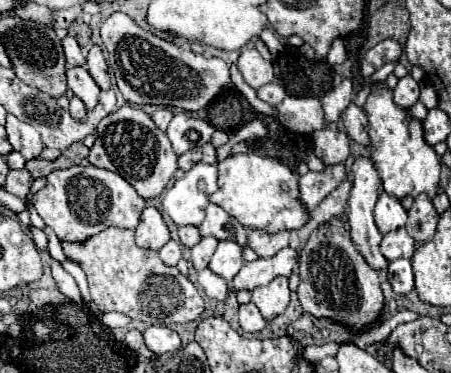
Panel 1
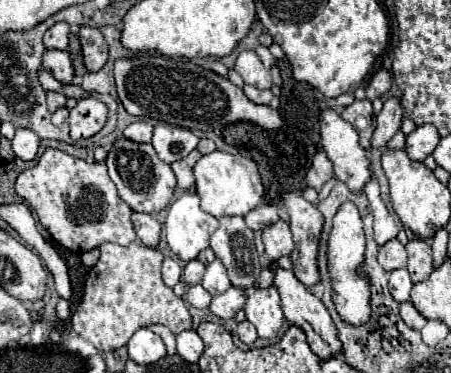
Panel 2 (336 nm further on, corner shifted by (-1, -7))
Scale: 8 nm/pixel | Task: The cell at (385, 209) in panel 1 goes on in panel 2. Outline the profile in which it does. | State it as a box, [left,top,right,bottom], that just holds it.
[364,177,398,245]

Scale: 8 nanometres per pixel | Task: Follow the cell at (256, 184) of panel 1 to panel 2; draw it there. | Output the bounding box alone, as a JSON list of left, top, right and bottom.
[194,151,266,217]

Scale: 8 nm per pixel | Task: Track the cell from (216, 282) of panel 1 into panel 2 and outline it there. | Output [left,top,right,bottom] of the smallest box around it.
[186,283,212,309]

